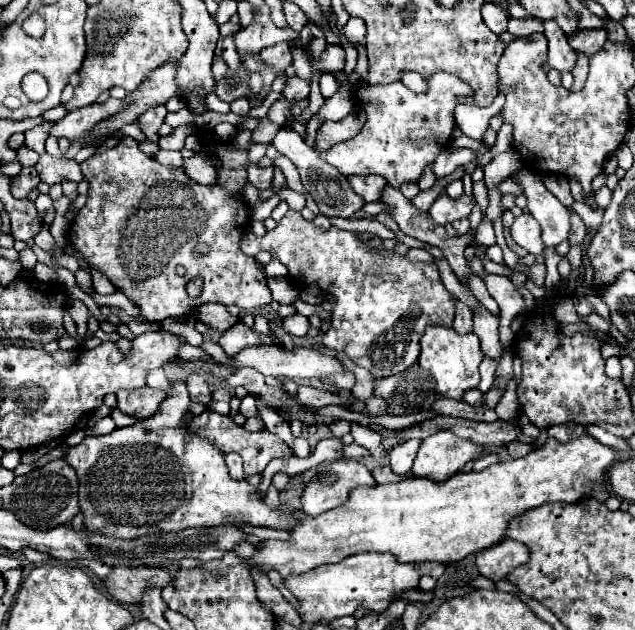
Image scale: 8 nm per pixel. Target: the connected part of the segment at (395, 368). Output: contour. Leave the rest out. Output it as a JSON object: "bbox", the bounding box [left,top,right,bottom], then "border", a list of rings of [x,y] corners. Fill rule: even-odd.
{"bbox":[241,210,455,378],"border":[[[289,210],[265,236],[247,232],[241,238],[241,250],[249,256],[267,250],[287,266],[293,282],[303,286],[315,284],[323,296],[331,298],[331,330],[323,334],[323,344],[333,352],[349,356],[375,378],[399,374],[417,360],[419,336],[425,332],[427,322],[453,324],[455,306],[441,282],[439,268],[433,262],[413,264],[405,254],[387,252],[379,236],[371,236],[365,242],[359,234],[335,226],[323,230],[305,220],[301,212]]]}

